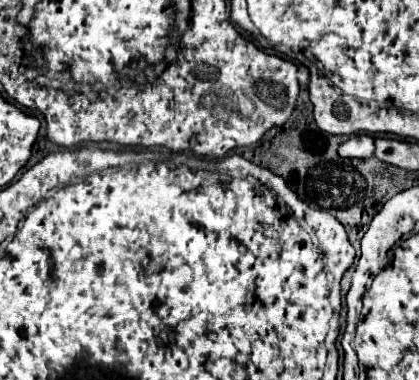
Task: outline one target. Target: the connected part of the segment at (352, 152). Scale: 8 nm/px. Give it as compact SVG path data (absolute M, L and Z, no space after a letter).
M369 134L351 136L347 142L339 146L339 154L343 158L371 158L375 152L375 138Z

